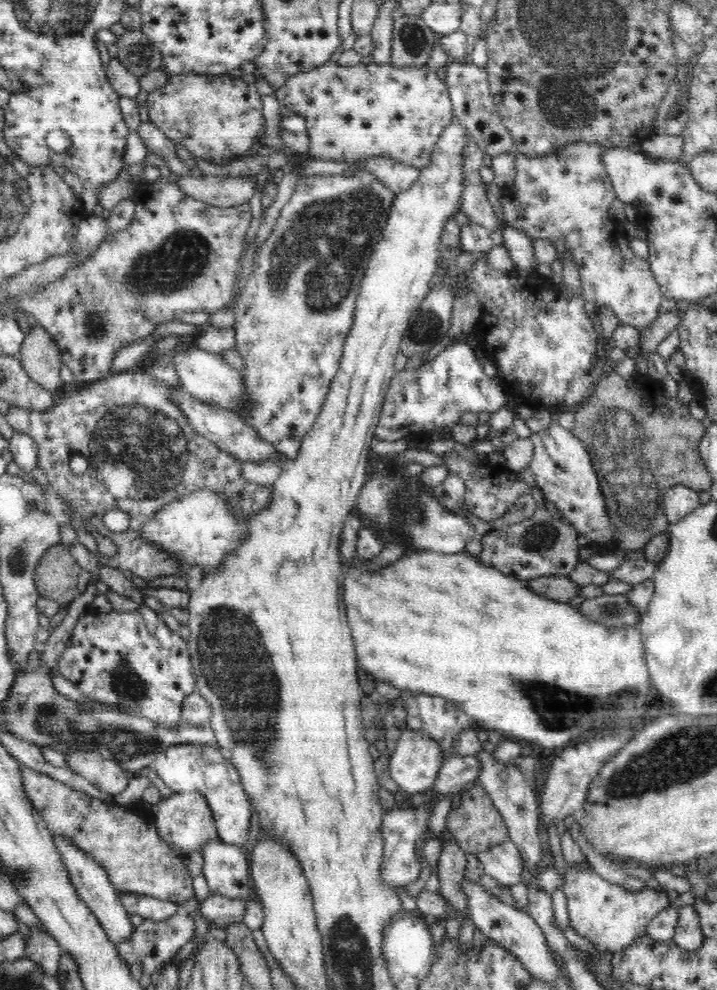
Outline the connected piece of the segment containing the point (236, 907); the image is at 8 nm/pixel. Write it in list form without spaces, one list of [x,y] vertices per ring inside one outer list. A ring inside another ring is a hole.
[[[210,894],[202,902],[198,902],[198,912],[206,922],[214,922],[218,928],[226,928],[230,924],[242,922],[249,900],[234,900],[222,895]]]

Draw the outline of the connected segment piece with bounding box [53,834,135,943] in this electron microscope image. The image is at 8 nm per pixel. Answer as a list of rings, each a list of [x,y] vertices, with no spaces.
[[[53,834],[53,841],[55,849],[60,853],[62,864],[69,874],[69,881],[74,885],[80,900],[85,902],[86,906],[97,916],[108,938],[114,943],[126,940],[135,926],[130,923],[129,912],[120,904],[119,893],[110,882],[104,867],[98,861],[94,861],[92,856],[88,856],[80,847],[70,843],[66,837]]]

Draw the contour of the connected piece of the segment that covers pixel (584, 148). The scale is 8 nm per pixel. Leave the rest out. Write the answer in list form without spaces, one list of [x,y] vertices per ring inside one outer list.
[[[576,141],[563,146],[564,150],[551,152],[542,156],[528,157],[524,155],[524,153],[514,152],[515,155],[515,163],[516,163],[516,174],[514,178],[513,186],[513,194],[506,194],[504,198],[501,198],[501,202],[503,204],[503,214],[506,225],[513,226],[514,228],[518,228],[523,230],[528,236],[530,236],[532,242],[537,238],[548,239],[554,243],[554,247],[558,249],[558,258],[561,258],[562,262],[562,252],[565,250],[569,250],[573,255],[573,260],[578,266],[578,271],[580,275],[581,287],[582,287],[582,298],[585,302],[595,302],[599,307],[601,304],[606,306],[610,306],[616,316],[619,319],[619,323],[628,324],[629,326],[634,326],[639,333],[646,331],[649,328],[649,325],[652,325],[658,318],[660,312],[660,303],[663,300],[662,289],[660,289],[660,285],[658,285],[658,281],[656,281],[656,277],[654,277],[654,273],[652,273],[652,269],[650,268],[650,263],[648,259],[642,259],[637,255],[632,254],[628,248],[619,248],[616,245],[616,230],[614,230],[615,222],[613,222],[608,216],[608,208],[610,208],[610,204],[616,200],[617,195],[608,177],[608,171],[606,171],[606,167],[604,167],[604,161],[602,161],[602,154],[604,154],[604,150],[607,148],[598,143],[594,142],[586,142],[586,141]]]

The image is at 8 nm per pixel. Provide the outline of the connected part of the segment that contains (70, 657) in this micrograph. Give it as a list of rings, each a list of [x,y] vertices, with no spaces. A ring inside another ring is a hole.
[[[144,605],[134,612],[82,615],[57,666],[59,674],[92,701],[174,728],[180,723],[183,700],[196,691],[191,660],[186,640]]]

